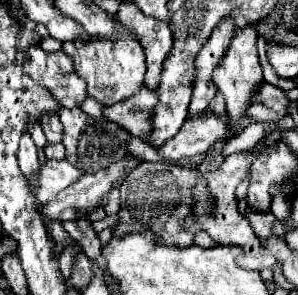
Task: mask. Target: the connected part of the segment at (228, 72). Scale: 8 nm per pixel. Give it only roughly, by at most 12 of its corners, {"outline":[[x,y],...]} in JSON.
{"outline":[[253,26],[235,38],[213,74],[229,126],[263,82]]}

